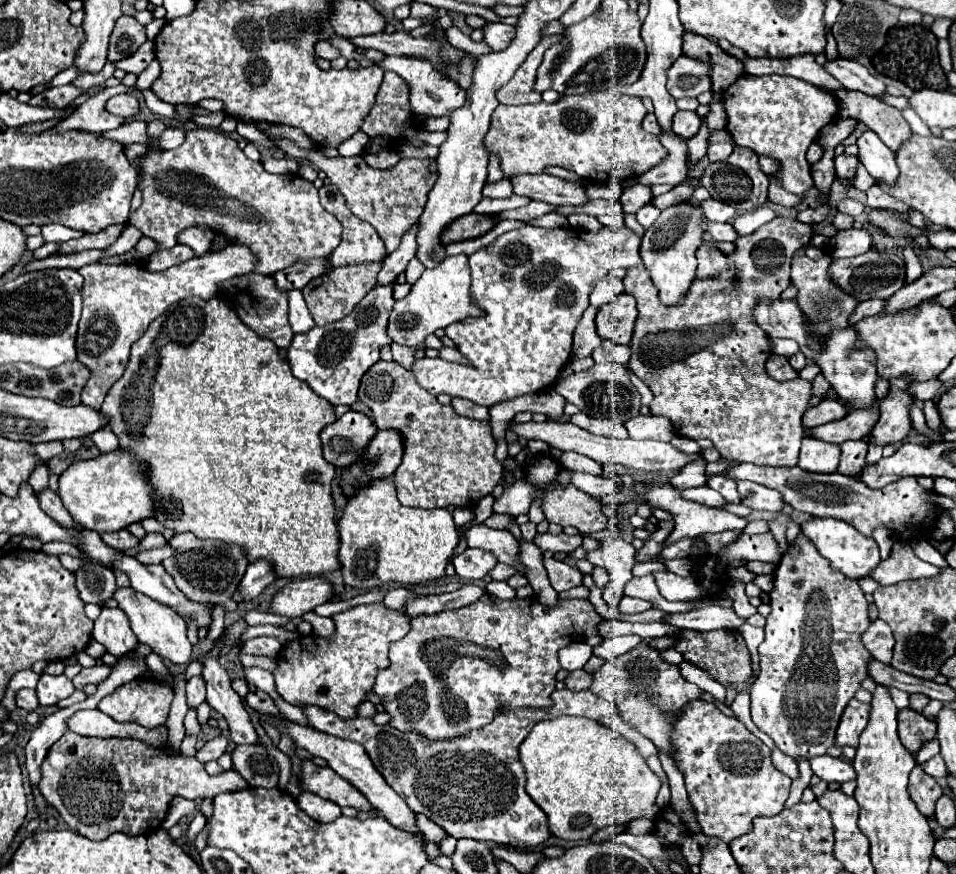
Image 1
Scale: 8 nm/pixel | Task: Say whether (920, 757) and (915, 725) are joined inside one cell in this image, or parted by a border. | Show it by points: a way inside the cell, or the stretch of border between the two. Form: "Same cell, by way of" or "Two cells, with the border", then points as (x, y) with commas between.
Two cells, with the border (912, 754), (916, 753), (927, 741), (931, 741), (931, 739), (936, 738)

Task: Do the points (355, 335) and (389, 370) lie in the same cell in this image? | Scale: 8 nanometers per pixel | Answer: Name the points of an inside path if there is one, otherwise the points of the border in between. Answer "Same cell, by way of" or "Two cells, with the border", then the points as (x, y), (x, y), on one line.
Two cells, with the border (358, 399), (358, 390), (360, 387), (361, 379), (364, 377), (364, 374), (375, 363), (377, 363), (377, 361), (380, 360)

